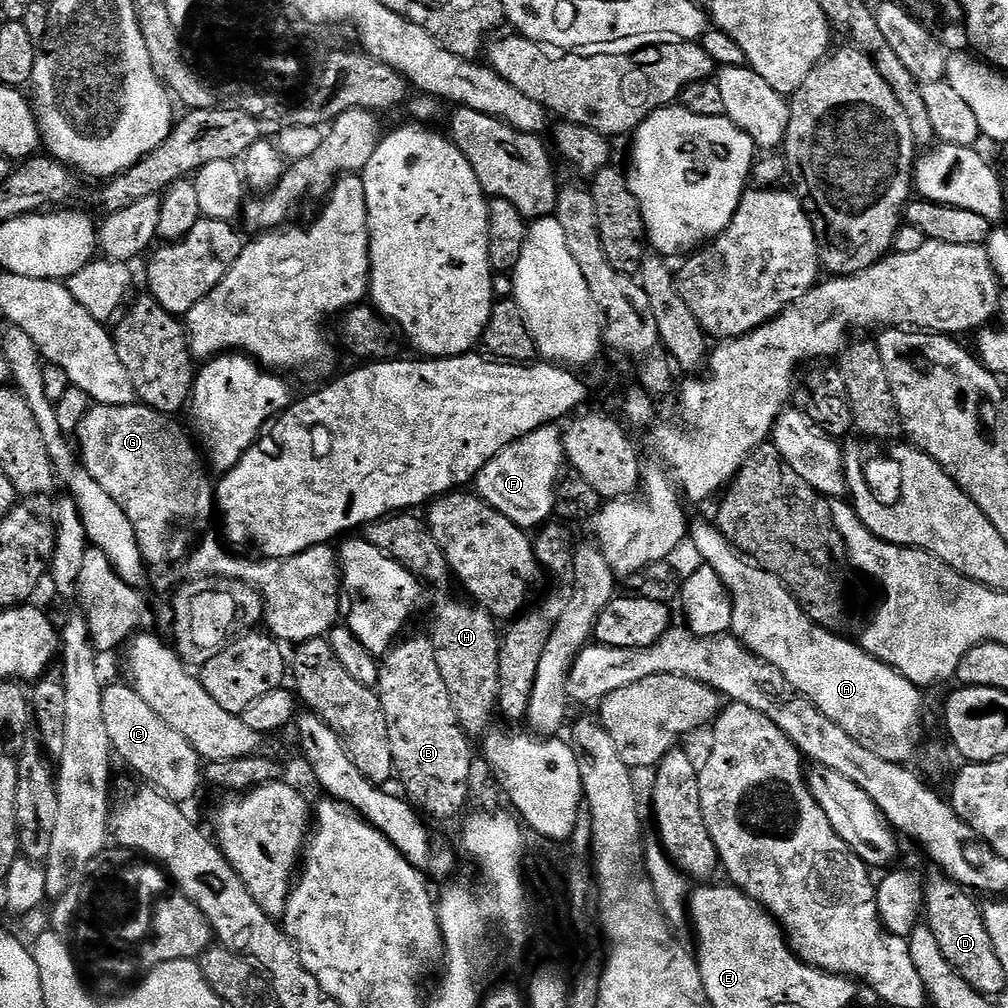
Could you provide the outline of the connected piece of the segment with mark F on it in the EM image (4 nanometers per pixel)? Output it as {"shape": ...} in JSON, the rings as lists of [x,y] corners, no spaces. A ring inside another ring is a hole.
{"shape":[[[546,424],[506,446],[495,458],[486,462],[475,478],[474,492],[518,527],[536,530],[553,519],[557,485],[562,480],[560,471],[563,468],[566,468],[566,459],[561,429],[556,424]]]}

